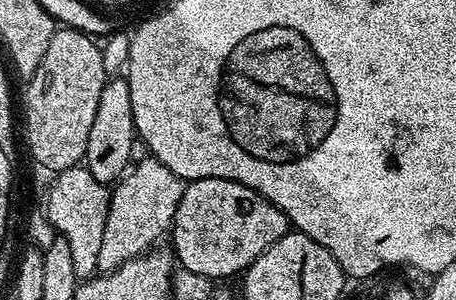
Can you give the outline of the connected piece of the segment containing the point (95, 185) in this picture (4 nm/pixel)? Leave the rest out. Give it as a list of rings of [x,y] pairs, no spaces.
[[[84,165],[71,166],[60,171],[47,193],[45,211],[56,233],[66,239],[73,254],[74,271],[80,278],[92,277],[96,273],[97,255],[104,236],[104,224],[107,219],[110,191],[108,187],[93,179]]]

